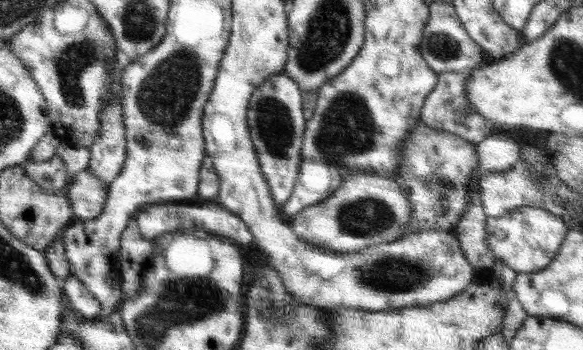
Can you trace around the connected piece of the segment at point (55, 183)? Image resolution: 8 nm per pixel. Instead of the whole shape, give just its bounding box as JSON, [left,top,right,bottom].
[24,156,67,192]

